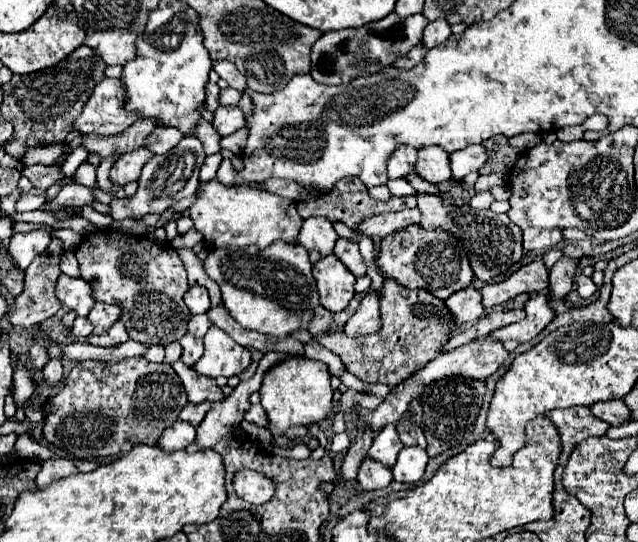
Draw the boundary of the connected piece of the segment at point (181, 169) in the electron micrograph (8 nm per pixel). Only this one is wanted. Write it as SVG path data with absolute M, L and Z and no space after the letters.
M192 136L192 138L182 138L182 142L178 142L176 150L170 150L168 154L162 156L152 156L144 168L142 168L142 176L140 176L140 186L138 192L132 198L116 198L108 204L108 214L116 220L122 222L124 218L140 218L144 214L162 214L164 210L168 210L174 202L178 202L184 196L192 196L200 184L198 180L198 172L200 166L204 162L206 154L202 148L202 142Z

